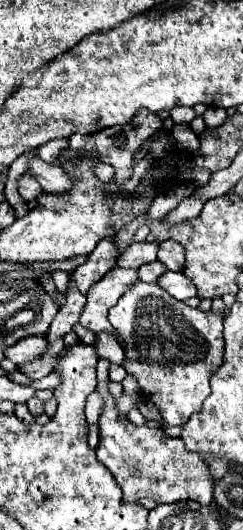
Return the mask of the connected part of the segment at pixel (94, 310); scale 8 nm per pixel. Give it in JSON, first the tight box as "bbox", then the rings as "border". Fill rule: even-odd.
{"bbox":[80,268,138,336],"border":[[[114,268],[110,270],[94,288],[88,292],[88,302],[82,310],[80,324],[94,334],[108,332],[116,336],[108,322],[108,310],[118,302],[118,298],[138,282],[138,270],[134,268]]]}

